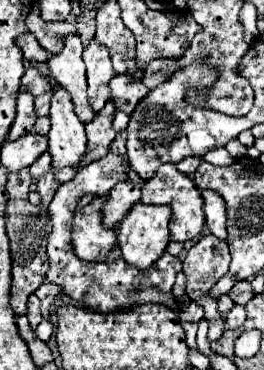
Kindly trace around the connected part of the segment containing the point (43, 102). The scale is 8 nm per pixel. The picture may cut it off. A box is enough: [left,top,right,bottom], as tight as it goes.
[35,92,53,116]

